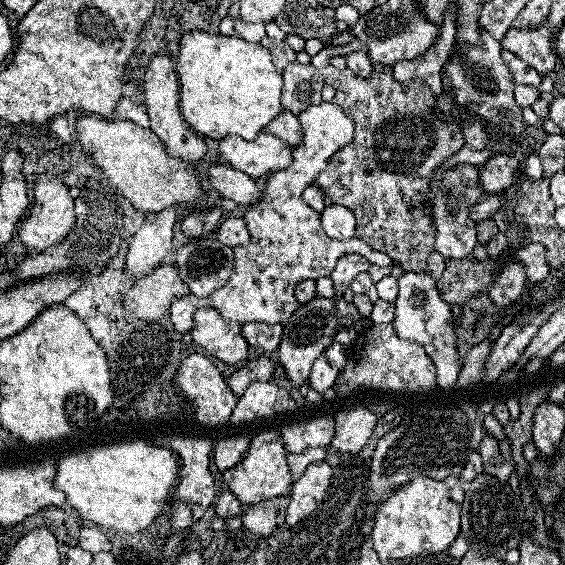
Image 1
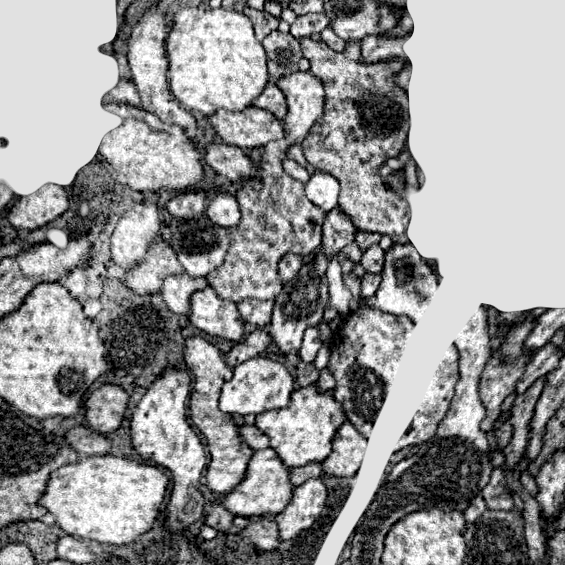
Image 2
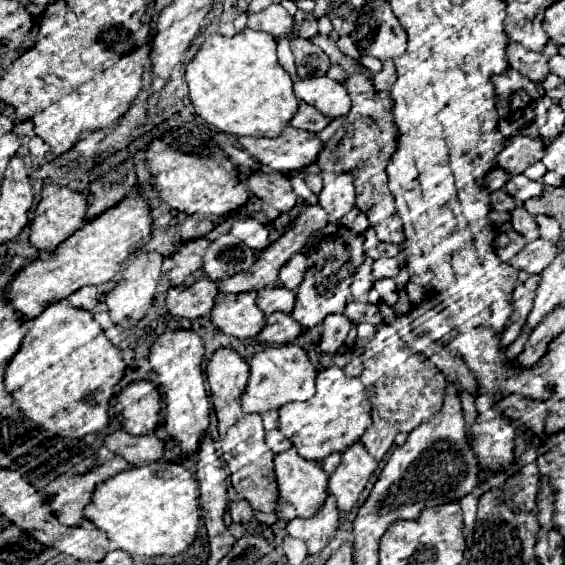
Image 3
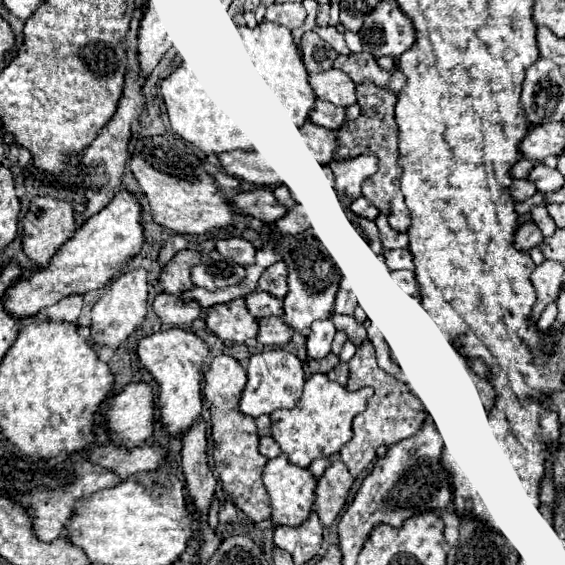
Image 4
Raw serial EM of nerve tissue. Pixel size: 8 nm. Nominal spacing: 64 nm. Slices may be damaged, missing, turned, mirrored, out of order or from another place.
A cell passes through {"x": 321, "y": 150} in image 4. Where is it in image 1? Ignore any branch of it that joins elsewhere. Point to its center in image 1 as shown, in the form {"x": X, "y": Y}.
{"x": 257, "y": 158}

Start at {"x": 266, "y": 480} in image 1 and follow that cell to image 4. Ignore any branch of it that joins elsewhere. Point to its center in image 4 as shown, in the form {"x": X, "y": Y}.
{"x": 292, "y": 492}

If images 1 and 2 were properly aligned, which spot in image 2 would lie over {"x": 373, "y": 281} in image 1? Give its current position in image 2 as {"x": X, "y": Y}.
{"x": 359, "y": 252}

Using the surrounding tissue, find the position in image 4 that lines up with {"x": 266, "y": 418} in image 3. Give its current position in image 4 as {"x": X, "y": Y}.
{"x": 256, "y": 424}

